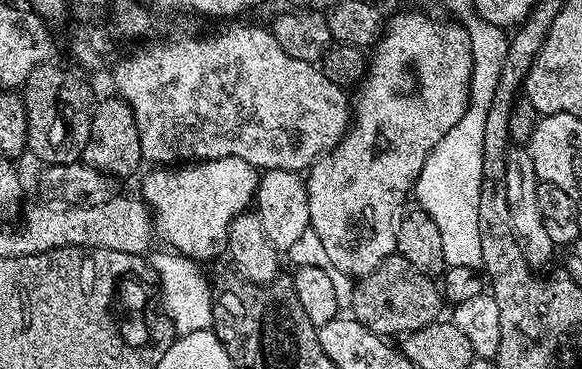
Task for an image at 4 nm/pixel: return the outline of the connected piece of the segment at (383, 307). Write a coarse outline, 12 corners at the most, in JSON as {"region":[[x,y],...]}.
{"region":[[397,253],[357,280],[353,318],[383,337],[435,322],[431,276]]}

